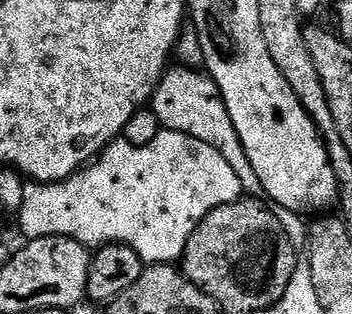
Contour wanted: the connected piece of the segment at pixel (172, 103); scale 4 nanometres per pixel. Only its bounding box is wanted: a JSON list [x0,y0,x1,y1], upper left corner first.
[151,66,264,197]

